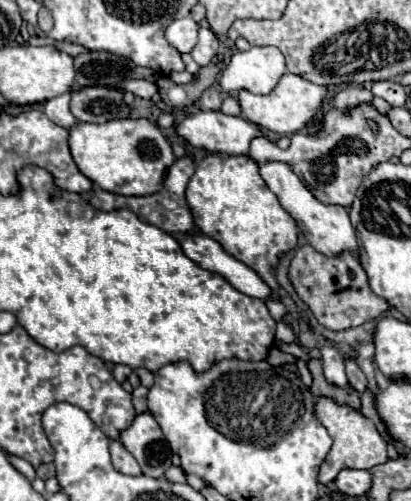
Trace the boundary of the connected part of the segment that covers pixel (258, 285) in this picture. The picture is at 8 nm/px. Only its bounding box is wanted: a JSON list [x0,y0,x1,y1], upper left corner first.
[181,232,273,300]

